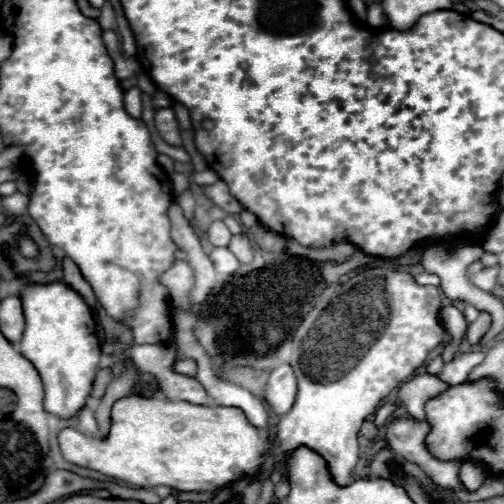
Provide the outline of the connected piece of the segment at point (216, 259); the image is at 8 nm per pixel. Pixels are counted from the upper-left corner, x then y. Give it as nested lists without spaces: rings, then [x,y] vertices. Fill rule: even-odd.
[[[214,248],[210,252],[210,260],[212,260],[216,272],[220,272],[220,274],[234,274],[240,266],[236,256],[228,248]]]

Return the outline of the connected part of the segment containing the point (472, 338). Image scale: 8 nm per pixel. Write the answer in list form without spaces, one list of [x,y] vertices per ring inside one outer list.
[[[480,312],[478,320],[468,324],[468,332],[466,332],[466,338],[470,344],[478,344],[478,340],[482,338],[482,334],[490,328],[490,314],[488,312]]]

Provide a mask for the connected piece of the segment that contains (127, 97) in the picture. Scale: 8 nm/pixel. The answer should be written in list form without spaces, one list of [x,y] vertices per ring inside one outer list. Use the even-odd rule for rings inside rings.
[[[132,88],[124,94],[124,106],[126,106],[126,112],[130,116],[140,116],[140,90],[138,88]],[[136,112],[136,114],[134,114]]]

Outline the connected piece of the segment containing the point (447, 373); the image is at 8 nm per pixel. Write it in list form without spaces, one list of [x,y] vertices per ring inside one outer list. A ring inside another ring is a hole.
[[[462,352],[452,362],[444,364],[444,370],[438,374],[438,378],[442,378],[446,384],[460,384],[482,360],[484,352]]]

